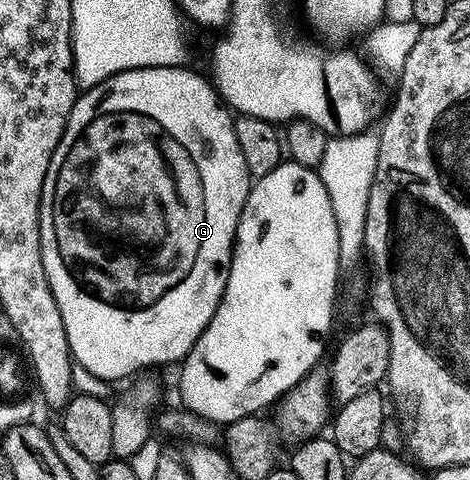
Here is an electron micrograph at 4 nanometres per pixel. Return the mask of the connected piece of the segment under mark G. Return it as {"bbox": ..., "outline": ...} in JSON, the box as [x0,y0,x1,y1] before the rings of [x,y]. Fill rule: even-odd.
{"bbox":[41,66,251,384],"outline":[[[143,66],[132,70],[125,70],[112,75],[97,86],[90,86],[78,97],[73,106],[71,116],[65,125],[63,136],[51,156],[51,164],[47,168],[47,176],[43,180],[43,192],[41,193],[41,255],[43,256],[43,268],[47,272],[47,280],[51,292],[55,296],[55,304],[59,308],[59,316],[63,320],[63,328],[67,332],[69,352],[74,361],[87,371],[99,378],[104,378],[110,384],[116,383],[116,378],[128,379],[138,372],[145,372],[148,366],[165,366],[168,362],[180,363],[189,354],[191,347],[197,342],[197,337],[207,328],[211,316],[217,311],[217,305],[221,303],[221,297],[225,291],[225,285],[229,279],[229,269],[233,263],[233,248],[237,241],[237,225],[241,219],[241,213],[245,207],[245,201],[249,195],[251,179],[247,172],[247,164],[243,160],[243,152],[239,152],[239,140],[235,140],[235,128],[233,127],[234,115],[227,109],[226,103],[219,97],[212,81],[193,70],[185,70],[180,66]]]}

